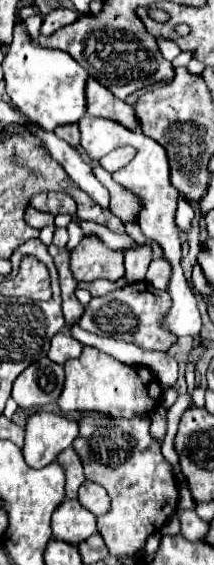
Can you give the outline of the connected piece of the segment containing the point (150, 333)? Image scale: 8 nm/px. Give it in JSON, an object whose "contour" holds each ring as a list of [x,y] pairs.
{"contour":[[[145,281],[125,285],[117,291],[111,291],[103,297],[93,297],[89,305],[85,307],[79,325],[85,331],[91,331],[95,335],[107,335],[119,341],[133,343],[147,351],[167,351],[173,343],[177,343],[177,337],[161,327],[161,319],[171,307],[171,297],[165,291],[153,289]]]}

